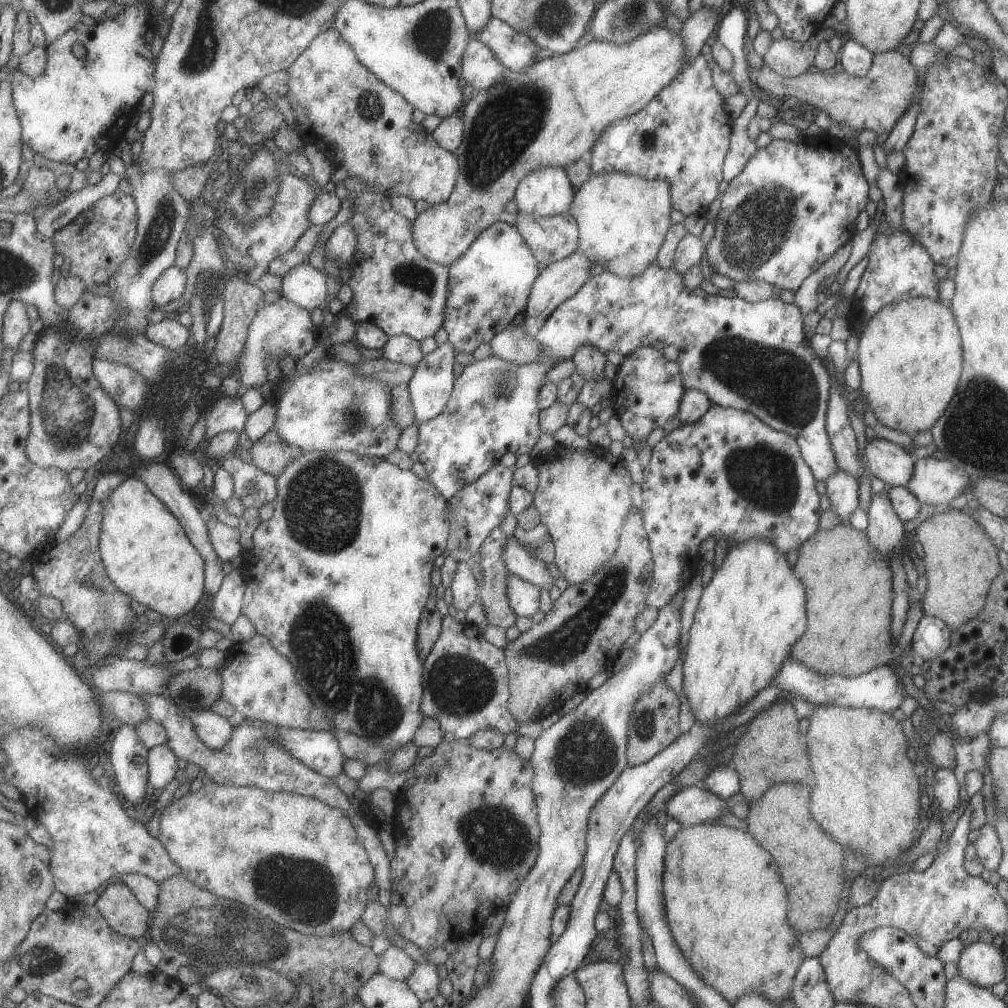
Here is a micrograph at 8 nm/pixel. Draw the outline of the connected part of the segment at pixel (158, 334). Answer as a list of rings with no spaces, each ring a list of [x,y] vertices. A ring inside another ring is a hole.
[[[164,318],[158,323],[151,323],[144,333],[154,343],[174,351],[179,351],[181,346],[185,346],[193,338],[189,327],[183,326],[183,323],[173,318]]]

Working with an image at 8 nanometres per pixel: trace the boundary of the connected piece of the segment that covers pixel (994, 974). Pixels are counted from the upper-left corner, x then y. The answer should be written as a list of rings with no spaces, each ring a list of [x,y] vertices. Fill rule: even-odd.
[[[978,940],[963,947],[956,963],[955,972],[975,986],[991,989],[993,984],[1003,981],[1004,960],[992,943]]]

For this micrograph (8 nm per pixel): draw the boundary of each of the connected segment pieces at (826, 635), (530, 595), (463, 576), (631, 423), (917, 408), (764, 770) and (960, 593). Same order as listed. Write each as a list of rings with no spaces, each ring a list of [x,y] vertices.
[[[849,523],[829,530],[817,530],[800,544],[796,563],[792,566],[794,575],[803,582],[805,588],[805,610],[807,610],[807,630],[791,647],[789,658],[796,663],[815,670],[820,675],[841,675],[855,677],[879,665],[889,665],[894,654],[889,634],[890,606],[892,592],[892,572],[887,561],[874,556],[869,546],[866,531],[858,531]]]
[[[509,572],[506,574],[506,597],[517,617],[531,618],[539,608],[539,588]]]
[[[463,561],[456,563],[453,580],[448,586],[447,599],[455,610],[465,612],[478,598],[478,585],[469,564]]]
[[[649,345],[639,346],[633,352],[626,354],[621,364],[616,367],[616,373],[611,381],[610,403],[613,407],[613,414],[619,419],[626,436],[631,438],[634,445],[643,444],[655,428],[662,428],[669,418],[678,414],[679,401],[685,390],[680,377],[679,365],[677,360],[667,360],[662,351],[656,348],[651,348]]]
[[[911,297],[885,305],[865,323],[857,338],[859,394],[871,408],[875,420],[891,430],[905,432],[909,437],[930,430],[947,408],[951,396],[955,394],[961,374],[960,334],[949,304],[942,300]]]
[[[777,699],[750,720],[747,731],[733,745],[735,752],[730,763],[738,776],[739,791],[748,802],[759,800],[775,783],[799,783],[809,790],[813,788],[806,738],[799,731],[798,722],[793,705],[787,699]]]
[[[949,509],[945,512],[935,511],[933,516],[917,525],[916,531],[910,536],[921,544],[923,550],[926,589],[920,600],[922,613],[941,619],[950,630],[953,630],[977,616],[984,607],[990,582],[1000,571],[996,555],[999,549],[990,541],[980,524],[958,509]]]

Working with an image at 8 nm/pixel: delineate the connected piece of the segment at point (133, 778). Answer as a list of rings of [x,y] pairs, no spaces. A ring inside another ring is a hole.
[[[123,723],[110,747],[110,762],[123,800],[133,807],[141,806],[150,783],[150,748],[143,742],[135,725]]]

